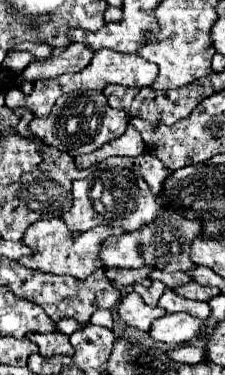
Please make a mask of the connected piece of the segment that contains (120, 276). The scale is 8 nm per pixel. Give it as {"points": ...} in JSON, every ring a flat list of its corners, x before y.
{"points":[[142,266,142,268,112,268,106,270,108,280,120,284,120,286,132,286,132,284,144,284,148,286,148,274,152,272,152,266]]}

